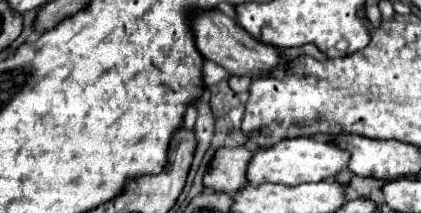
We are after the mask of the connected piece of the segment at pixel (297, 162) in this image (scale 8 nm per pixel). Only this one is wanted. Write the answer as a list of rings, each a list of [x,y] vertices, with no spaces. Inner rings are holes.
[[[297,137],[285,139],[269,149],[259,149],[253,157],[253,163],[247,171],[247,179],[251,183],[281,183],[281,185],[303,185],[311,181],[323,181],[327,177],[335,177],[349,163],[349,151],[331,143],[323,137]]]

